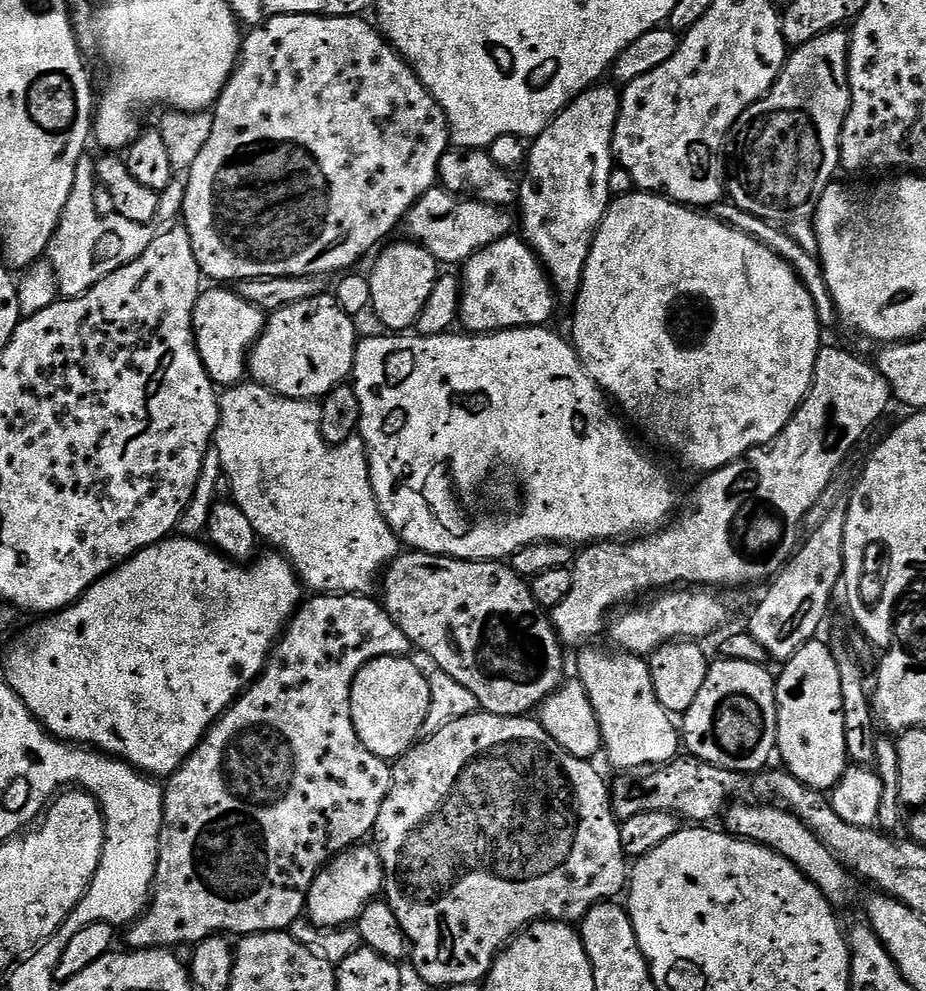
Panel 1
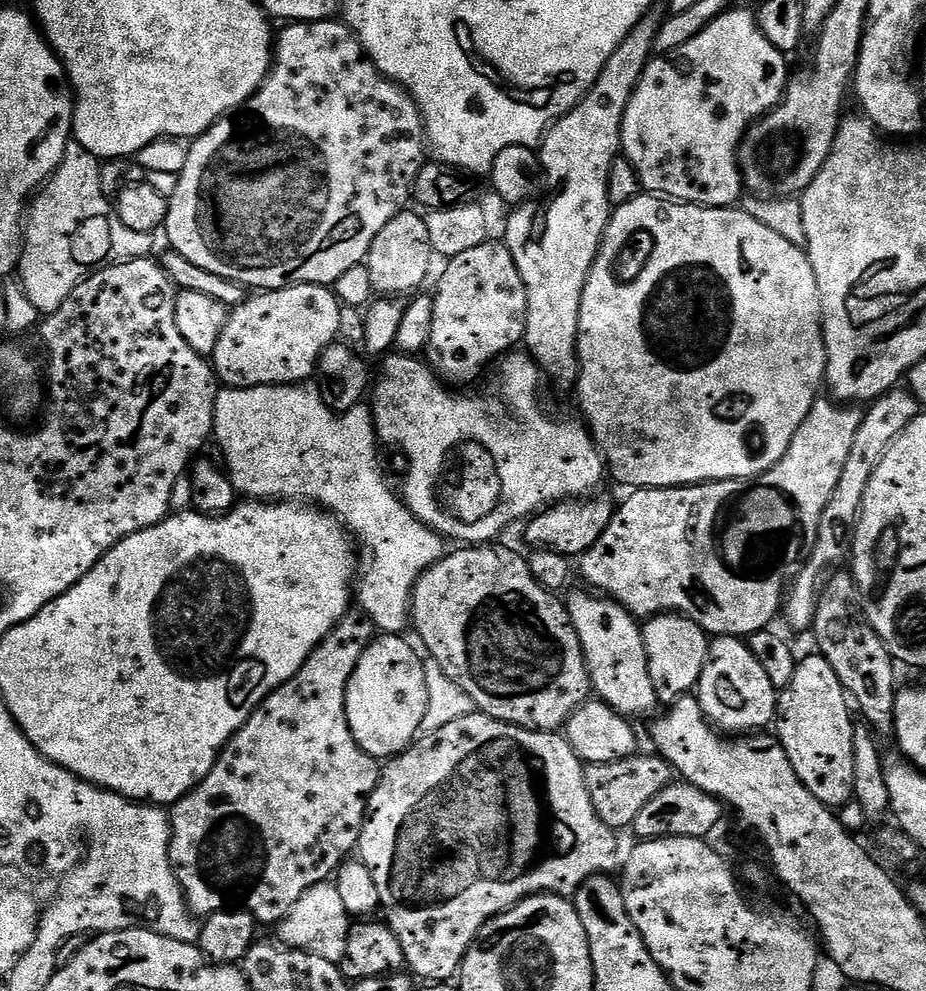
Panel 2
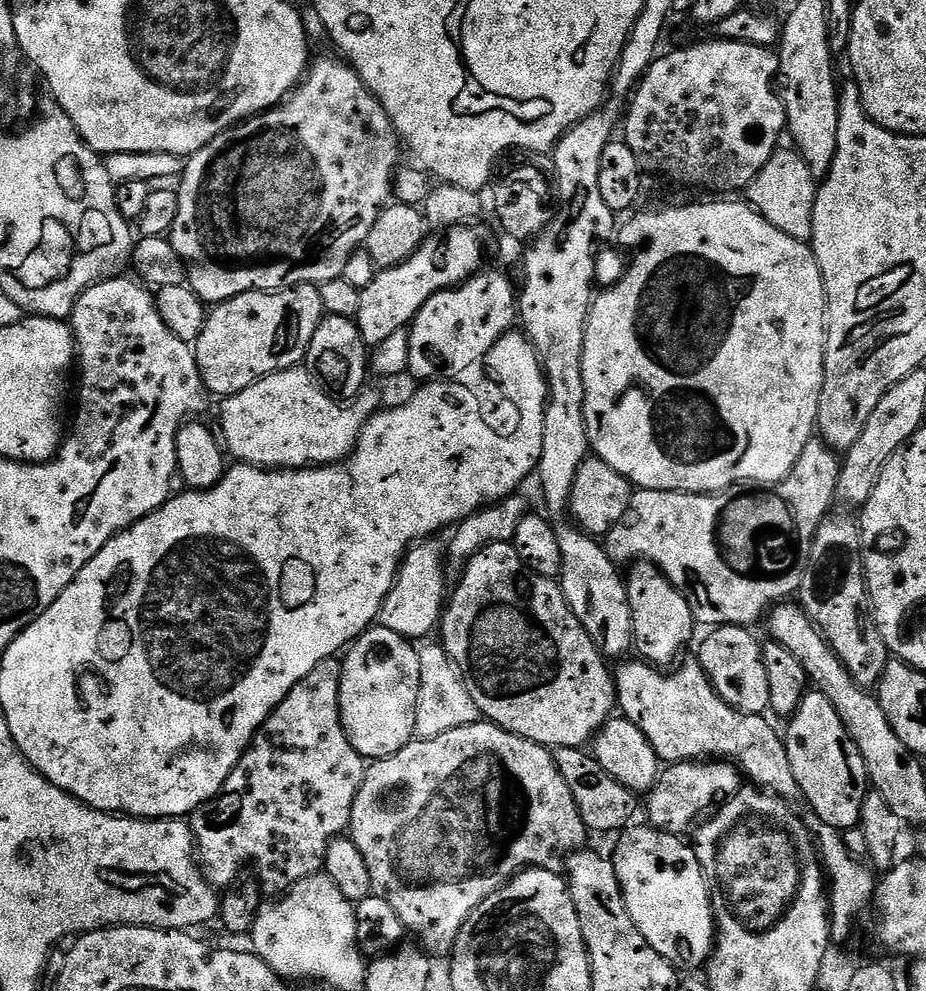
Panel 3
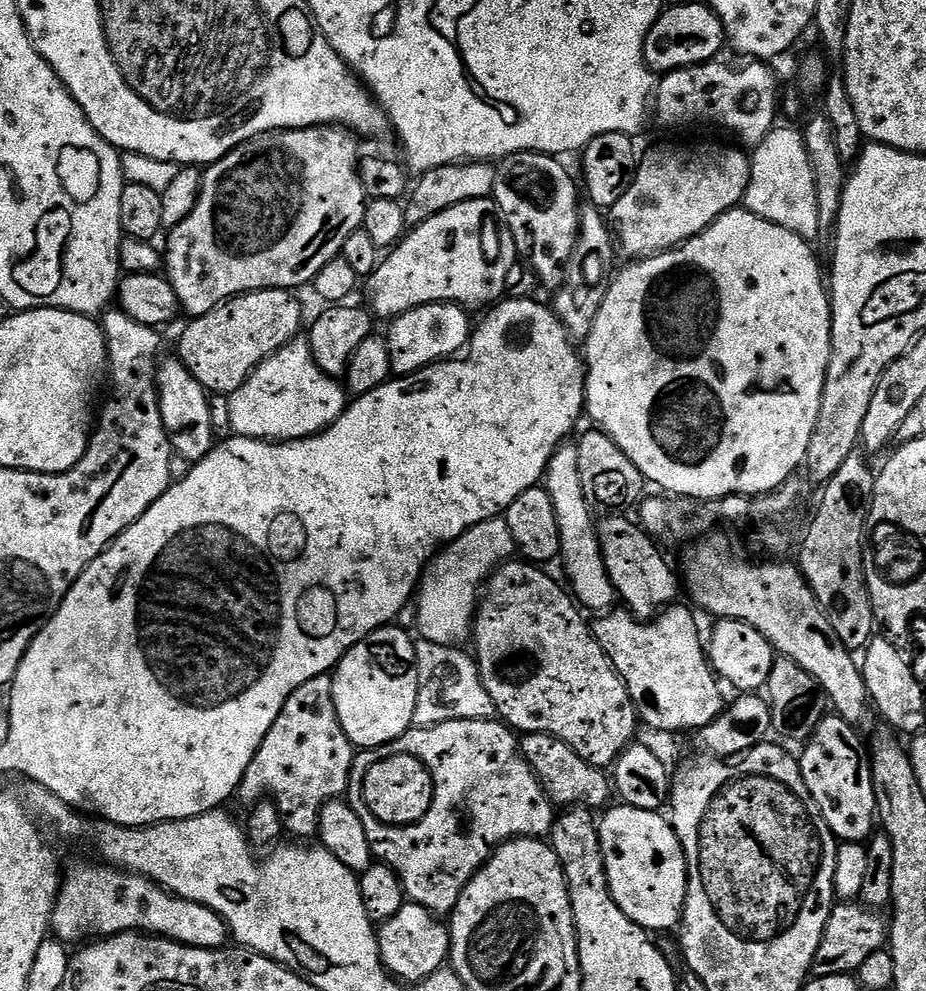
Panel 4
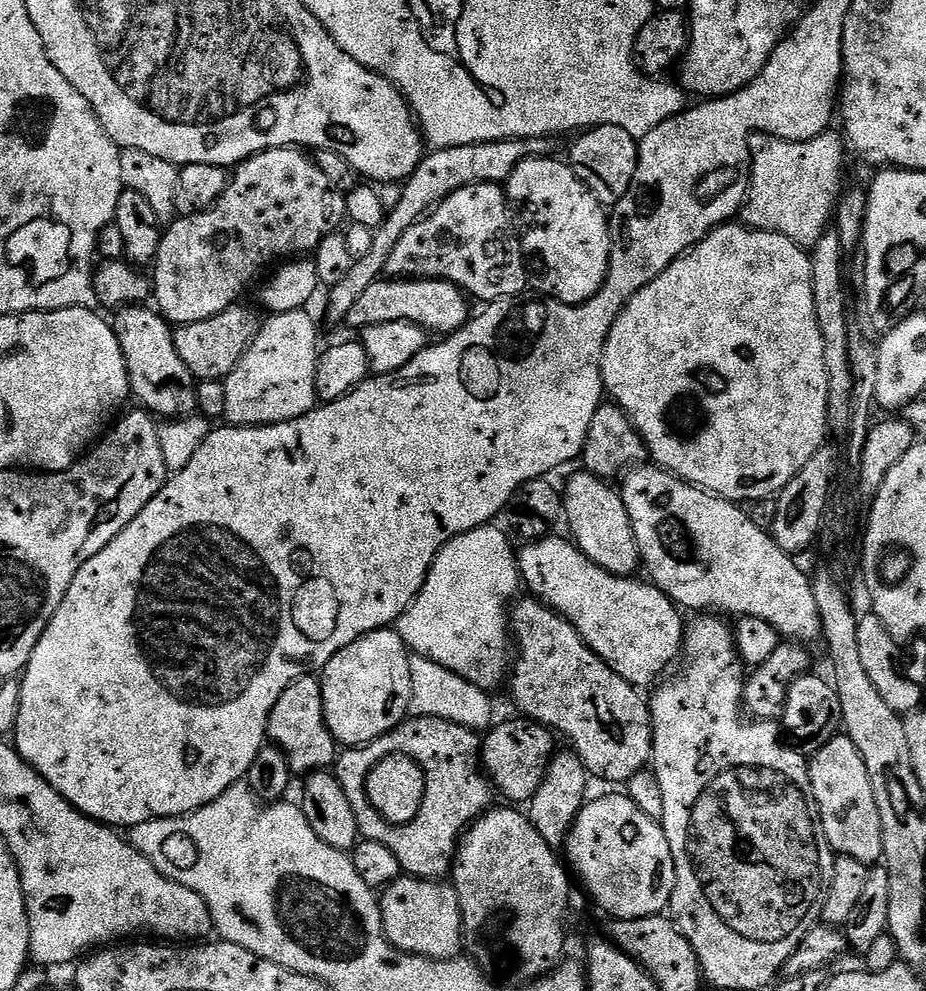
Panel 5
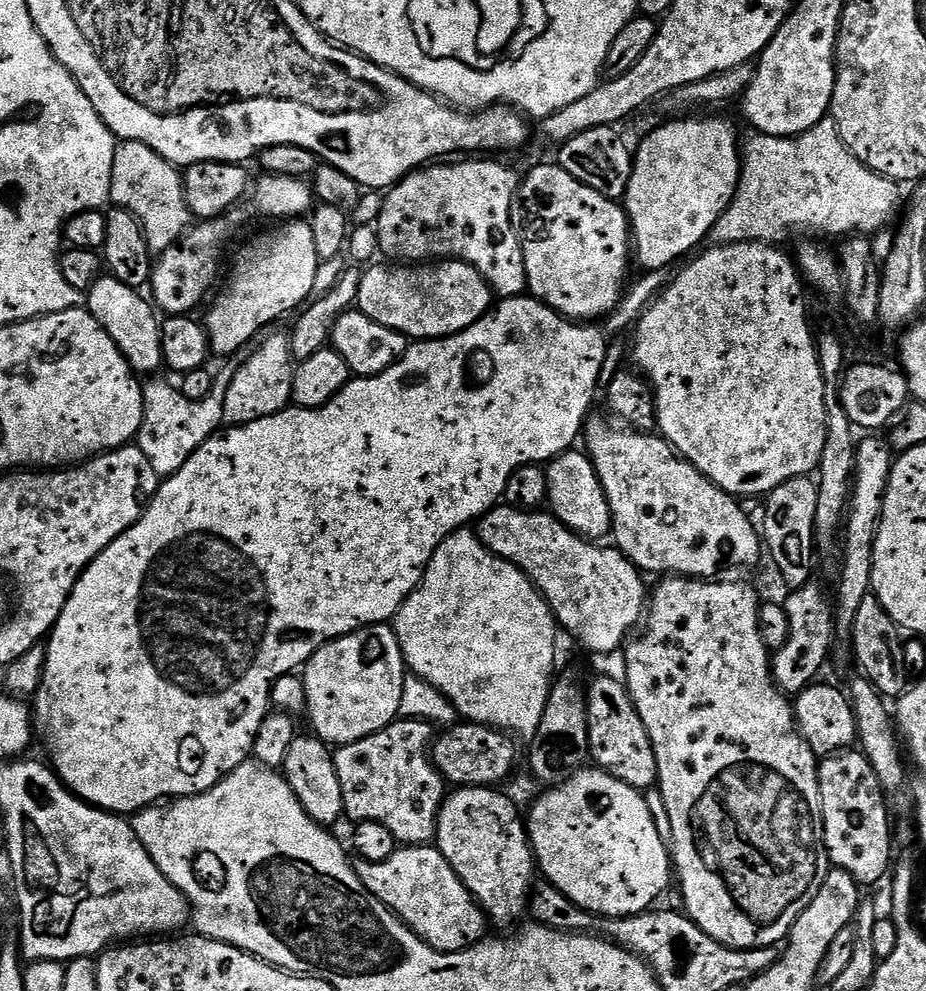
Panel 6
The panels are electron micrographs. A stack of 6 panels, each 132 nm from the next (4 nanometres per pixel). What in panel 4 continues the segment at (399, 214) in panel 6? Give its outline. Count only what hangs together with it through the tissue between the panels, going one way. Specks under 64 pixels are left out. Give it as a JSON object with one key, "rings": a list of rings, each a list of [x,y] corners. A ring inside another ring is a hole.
{"rings":[[[489,198],[458,202],[458,206],[450,206],[450,210],[442,210],[434,214],[434,218],[415,225],[404,239],[381,259],[372,275],[367,277],[366,304],[373,317],[380,319],[381,316],[384,322],[391,322],[412,308],[427,304],[458,304],[465,310],[484,307],[487,309],[505,295],[504,287],[508,284],[508,275],[515,264],[518,264],[516,243],[510,230],[504,225],[504,217],[501,216],[496,201]]]}

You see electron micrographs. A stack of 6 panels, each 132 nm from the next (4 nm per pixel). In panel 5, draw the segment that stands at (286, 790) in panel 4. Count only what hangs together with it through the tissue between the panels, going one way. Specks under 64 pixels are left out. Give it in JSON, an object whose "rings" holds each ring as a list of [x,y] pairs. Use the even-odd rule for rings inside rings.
{"rings":[[[315,675],[303,676],[286,686],[282,698],[278,698],[278,702],[274,702],[274,710],[270,710],[266,736],[282,750],[293,773],[319,772],[331,769],[335,765],[338,759],[338,745],[326,726],[322,690]]]}

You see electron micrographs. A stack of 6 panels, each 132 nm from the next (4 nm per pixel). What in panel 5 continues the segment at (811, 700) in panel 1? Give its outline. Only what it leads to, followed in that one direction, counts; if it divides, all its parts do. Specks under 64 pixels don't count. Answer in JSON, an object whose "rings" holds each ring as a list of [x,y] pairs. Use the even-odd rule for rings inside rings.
{"rings":[[[833,736],[826,746],[811,753],[808,773],[823,843],[827,847],[829,844],[836,856],[854,858],[869,866],[879,865],[884,858],[882,818],[878,818],[878,802],[874,802],[870,774],[866,774],[866,762],[862,762],[858,746],[848,736]]]}

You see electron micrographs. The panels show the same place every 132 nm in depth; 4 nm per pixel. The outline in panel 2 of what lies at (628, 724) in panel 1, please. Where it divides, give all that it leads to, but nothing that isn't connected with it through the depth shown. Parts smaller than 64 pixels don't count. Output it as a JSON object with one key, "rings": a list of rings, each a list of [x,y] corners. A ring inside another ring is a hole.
{"rings":[[[569,591],[566,603],[574,630],[582,642],[593,693],[622,716],[651,717],[651,712],[658,708],[658,701],[654,682],[650,682],[644,633],[637,617],[630,615],[623,606],[603,594],[583,591]]]}

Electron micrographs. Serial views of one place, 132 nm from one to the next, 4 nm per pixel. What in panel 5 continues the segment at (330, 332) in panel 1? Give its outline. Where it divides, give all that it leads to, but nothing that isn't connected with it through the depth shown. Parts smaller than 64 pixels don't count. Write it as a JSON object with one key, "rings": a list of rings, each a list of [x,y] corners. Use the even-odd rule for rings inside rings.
{"rings":[[[233,306],[222,310],[222,314],[214,314],[214,318],[206,318],[202,322],[181,324],[174,332],[174,346],[178,350],[178,358],[186,362],[186,370],[195,376],[197,381],[223,380],[238,366],[242,354],[256,337],[258,319],[248,308]]]}

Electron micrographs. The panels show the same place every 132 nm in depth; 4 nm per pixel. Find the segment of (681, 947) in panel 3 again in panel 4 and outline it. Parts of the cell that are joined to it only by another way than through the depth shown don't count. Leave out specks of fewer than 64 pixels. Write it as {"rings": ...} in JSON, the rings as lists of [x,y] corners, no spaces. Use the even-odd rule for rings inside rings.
{"rings":[[[625,803],[619,807],[609,807],[598,820],[600,850],[610,894],[622,914],[638,926],[652,934],[668,932],[681,923],[688,897],[686,854],[678,834],[660,812],[638,810]]]}

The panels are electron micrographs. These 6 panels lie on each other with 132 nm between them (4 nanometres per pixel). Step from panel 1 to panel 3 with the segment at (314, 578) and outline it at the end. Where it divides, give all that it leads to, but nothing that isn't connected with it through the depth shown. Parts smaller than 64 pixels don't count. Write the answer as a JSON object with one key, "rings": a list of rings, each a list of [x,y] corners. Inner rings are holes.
{"rings":[[[297,366],[270,374],[242,390],[227,397],[220,408],[220,428],[227,451],[236,455],[241,464],[255,464],[258,468],[283,470],[286,468],[307,468],[335,464],[347,457],[356,446],[356,439],[364,423],[375,412],[381,411],[380,392],[372,386],[365,386],[355,400],[348,403],[337,402],[321,388],[316,377],[307,367]],[[429,538],[413,544],[412,547],[408,549],[408,552],[404,556],[404,561],[400,563],[400,572],[396,576],[396,581],[394,582],[394,586],[390,590],[390,594],[386,598],[386,602],[382,602],[382,610],[380,611],[380,619],[378,621],[379,627],[385,628],[386,630],[394,630],[394,634],[398,634],[402,638],[406,638],[407,640],[413,642],[423,641],[425,638],[428,638],[428,637],[423,638],[423,636],[428,636],[431,634],[431,632],[433,635],[433,633],[435,633],[437,629],[439,629],[440,618],[441,616],[443,616],[444,609],[446,607],[446,593],[449,591],[450,588],[450,580],[448,584],[447,578],[444,577],[444,564],[446,568],[446,548],[443,543],[440,545],[438,541],[439,539]]]}

